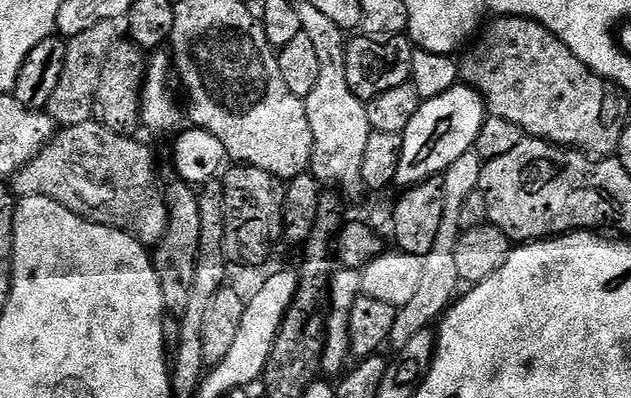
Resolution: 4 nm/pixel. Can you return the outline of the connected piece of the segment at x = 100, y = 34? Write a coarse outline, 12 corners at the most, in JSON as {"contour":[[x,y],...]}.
{"contour":[[128,18],[102,19],[68,41],[46,110],[59,126],[93,120],[106,59]]}

